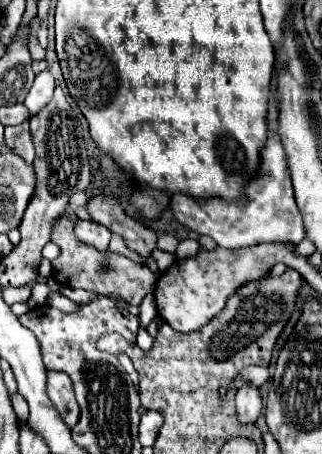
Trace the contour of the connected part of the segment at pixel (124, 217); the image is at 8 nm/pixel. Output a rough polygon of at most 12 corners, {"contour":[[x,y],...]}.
{"contour":[[99,193],[87,211],[95,223],[151,257],[157,235],[125,213],[115,195]]}

